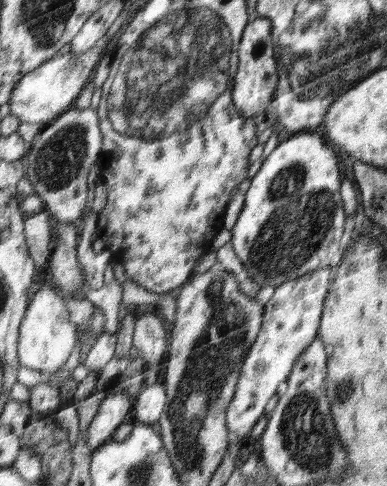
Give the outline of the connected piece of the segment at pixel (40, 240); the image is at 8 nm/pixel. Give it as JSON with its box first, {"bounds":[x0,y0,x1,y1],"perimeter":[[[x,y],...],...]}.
{"bounds":[25,210,51,272],"perimeter":[[[45,210],[39,214],[25,213],[25,234],[28,238],[28,245],[31,247],[31,255],[35,260],[37,272],[46,267],[50,259],[51,226],[51,216]]]}

